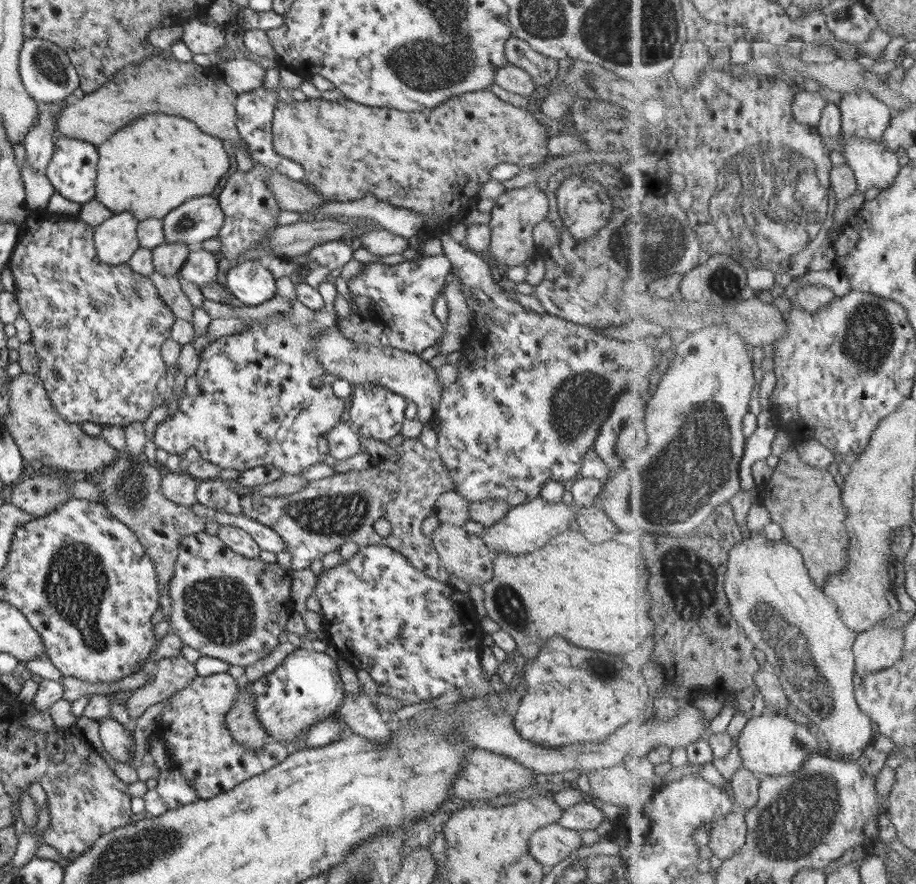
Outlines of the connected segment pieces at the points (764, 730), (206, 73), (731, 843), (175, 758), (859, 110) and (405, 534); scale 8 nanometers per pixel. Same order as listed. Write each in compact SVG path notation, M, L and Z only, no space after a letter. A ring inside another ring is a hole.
M767 710L759 717L749 719L738 734L736 746L739 749L744 766L753 772L764 772L771 776L788 777L801 770L810 754L820 752L822 743L817 742L818 734L811 734L811 730L787 718L784 713Z
M151 56L141 64L131 64L112 75L109 82L94 92L81 94L76 102L63 107L55 114L55 137L79 139L90 142L94 147L107 140L123 124L151 112L179 116L189 120L209 137L229 141L239 148L243 139L239 137L235 122L236 94L223 82L215 66L201 67L191 62L181 62L171 57Z
M731 812L727 817L708 827L710 830L710 850L718 858L726 861L733 858L745 846L748 826L746 816L739 812Z
M200 656L193 666L196 678L167 698L169 703L152 733L167 747L170 770L179 771L192 784L198 798L205 800L230 791L236 784L279 764L289 754L290 748L269 741L260 750L251 750L246 748L246 744L233 740L224 721L238 692L236 680L226 673L229 664L218 658Z
M867 89L845 93L839 106L842 134L871 141L882 139L895 114L889 105Z
M405 438L399 447L395 448L396 450L396 460L385 460L385 459L376 459L371 463L371 465L363 470L359 471L349 471L346 473L337 473L335 472L333 475L329 477L325 477L323 479L311 480L308 481L306 486L300 489L299 492L295 494L288 494L283 496L275 496L275 497L266 497L257 494L247 494L246 496L240 497L240 507L242 510L242 514L246 517L252 518L265 526L271 527L273 532L277 534L281 539L283 539L283 544L285 544L285 552L287 552L290 556L290 570L297 571L303 568L309 568L310 564L314 560L320 560L325 554L329 552L336 552L339 550L340 546L344 543L353 542L357 545L357 547L363 548L367 546L383 546L387 548L391 548L392 551L399 552L399 555L403 556L405 560L409 564L411 564L412 568L415 570L419 570L422 574L425 574L427 578L431 578L431 580L435 580L439 576L439 558L437 558L437 552L433 550L432 542L430 538L427 536L423 536L421 534L420 524L422 520L429 515L435 514L434 502L439 498L440 494L443 494L446 490L452 490L454 488L454 482L449 479L447 469L444 469L444 464L441 463L439 455L435 452L433 448L425 447L418 438ZM383 518L383 520L387 520L389 522L391 530L389 536L383 538L376 534L371 527L375 520Z

